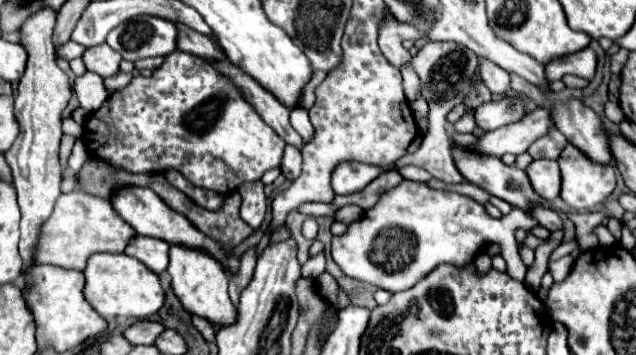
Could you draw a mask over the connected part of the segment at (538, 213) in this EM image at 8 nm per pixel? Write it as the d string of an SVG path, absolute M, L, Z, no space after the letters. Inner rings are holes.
M532 206L530 214L532 214L532 218L536 218L544 228L548 228L550 232L562 228L560 216L558 216L554 210L550 210L550 208L544 208L544 206Z

